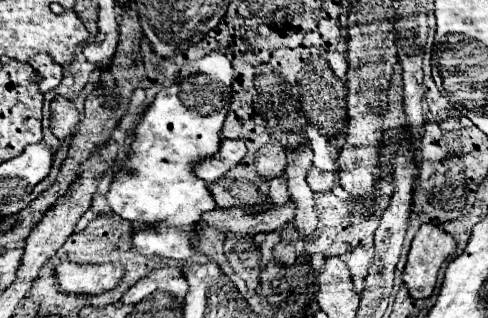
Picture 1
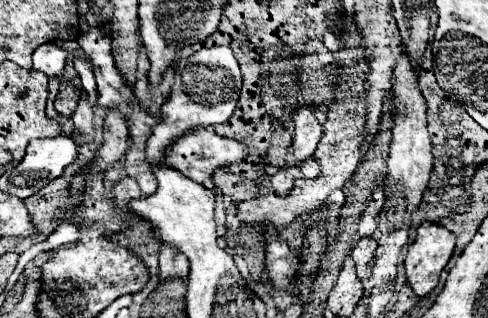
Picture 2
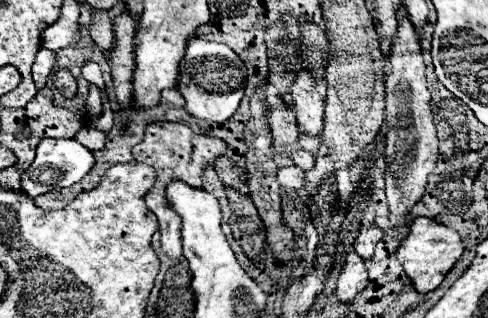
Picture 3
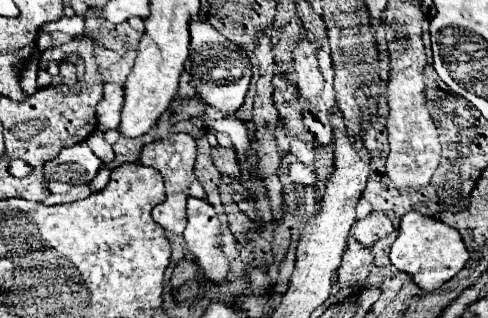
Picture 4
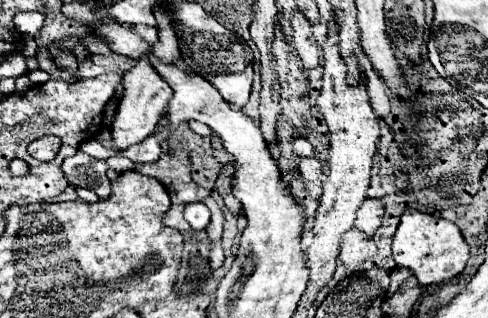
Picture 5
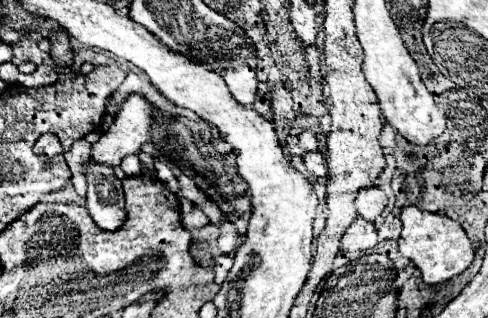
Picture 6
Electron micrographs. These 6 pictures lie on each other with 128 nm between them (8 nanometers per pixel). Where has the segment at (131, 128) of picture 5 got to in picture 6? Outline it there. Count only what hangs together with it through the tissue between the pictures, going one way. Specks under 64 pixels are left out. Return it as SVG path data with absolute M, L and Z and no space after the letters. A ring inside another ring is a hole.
M130 94L116 114L116 120L92 146L92 160L118 166L128 154L138 154L150 140L152 104L142 94Z

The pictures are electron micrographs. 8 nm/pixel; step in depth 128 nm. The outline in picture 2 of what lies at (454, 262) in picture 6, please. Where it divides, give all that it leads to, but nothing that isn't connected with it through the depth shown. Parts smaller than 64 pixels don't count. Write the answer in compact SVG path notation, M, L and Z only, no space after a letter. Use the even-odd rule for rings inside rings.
M422 222L418 226L416 240L412 242L404 260L408 286L418 296L426 296L436 288L440 272L448 264L454 246L456 236L444 226L432 222Z

